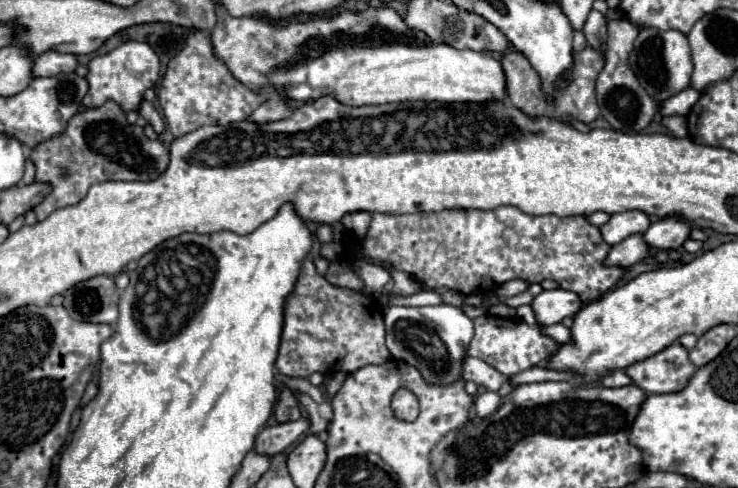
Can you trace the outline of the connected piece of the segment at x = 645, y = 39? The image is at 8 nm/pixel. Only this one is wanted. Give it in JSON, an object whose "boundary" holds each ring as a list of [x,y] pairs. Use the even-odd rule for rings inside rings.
{"boundary":[[[642,29],[636,37],[634,51],[628,57],[628,65],[638,77],[640,85],[646,89],[646,93],[660,105],[670,97],[674,97],[676,93],[690,87],[690,75],[692,75],[690,47],[686,43],[686,35],[682,35],[680,31]]]}

